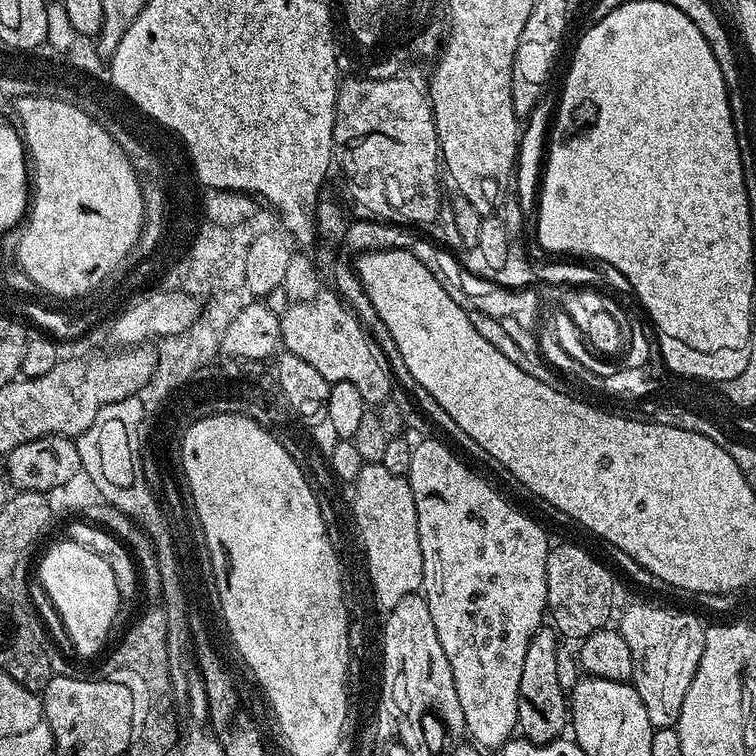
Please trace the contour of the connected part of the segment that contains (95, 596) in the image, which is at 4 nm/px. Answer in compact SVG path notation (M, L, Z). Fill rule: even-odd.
M61 538L44 552L40 560L40 584L50 594L58 614L62 614L62 623L70 634L76 656L96 656L104 648L108 635L112 632L112 623L120 612L122 597L114 582L114 570L94 550L78 546L78 542Z

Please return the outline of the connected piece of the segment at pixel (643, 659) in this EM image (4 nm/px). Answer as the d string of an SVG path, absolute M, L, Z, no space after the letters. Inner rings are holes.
M632 604L621 614L618 631L630 646L630 658L634 658L630 683L638 690L642 706L646 706L646 718L650 718L653 729L675 728L682 714L682 702L686 702L686 690L690 690L690 682L694 682L698 662L702 662L706 624L692 612L679 612L676 608L659 608L656 604Z

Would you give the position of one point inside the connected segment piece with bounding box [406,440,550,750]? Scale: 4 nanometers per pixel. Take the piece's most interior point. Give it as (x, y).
(484, 561)

